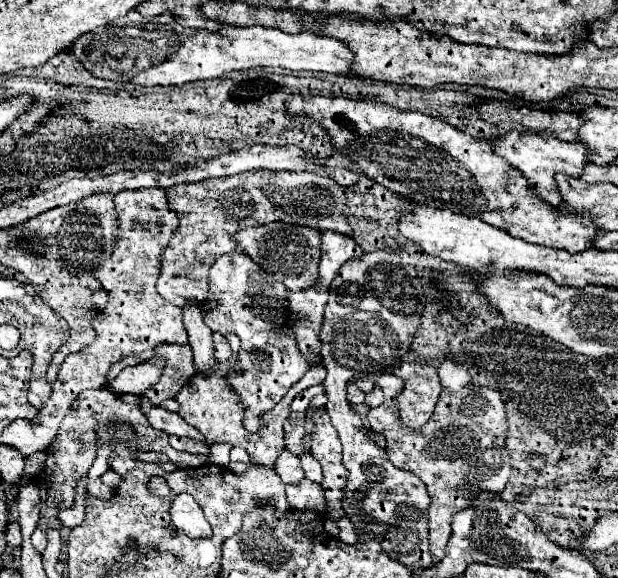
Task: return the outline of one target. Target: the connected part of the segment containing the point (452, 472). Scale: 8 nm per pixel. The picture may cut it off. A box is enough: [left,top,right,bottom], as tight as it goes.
[367,372,511,561]

